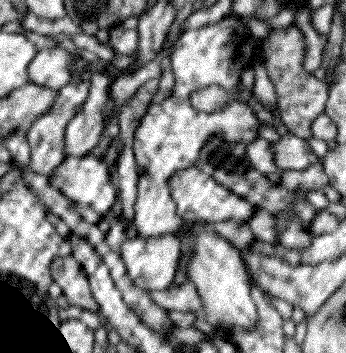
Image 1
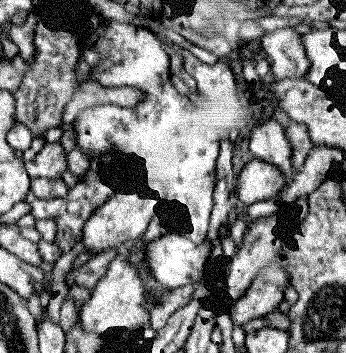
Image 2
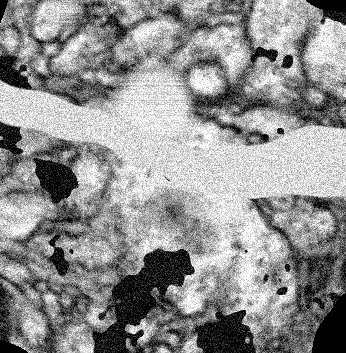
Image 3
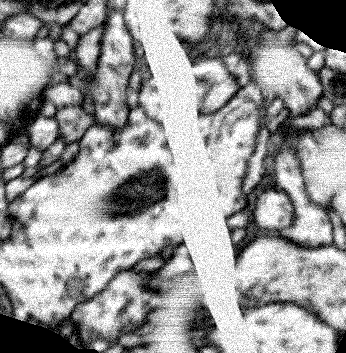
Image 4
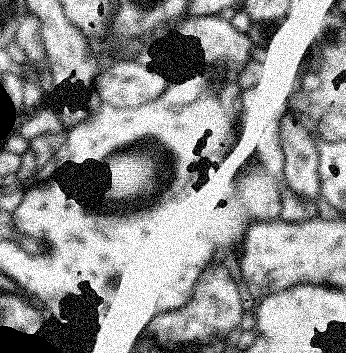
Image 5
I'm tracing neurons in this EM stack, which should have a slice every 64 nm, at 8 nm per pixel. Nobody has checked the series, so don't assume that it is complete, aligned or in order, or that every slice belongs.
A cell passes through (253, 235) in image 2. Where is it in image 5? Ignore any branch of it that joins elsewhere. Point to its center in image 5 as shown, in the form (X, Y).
(302, 156)

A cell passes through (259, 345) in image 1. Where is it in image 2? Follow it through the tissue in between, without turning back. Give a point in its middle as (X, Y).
(80, 347)

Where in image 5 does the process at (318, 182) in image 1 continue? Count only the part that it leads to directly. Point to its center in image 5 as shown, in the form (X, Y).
(47, 146)

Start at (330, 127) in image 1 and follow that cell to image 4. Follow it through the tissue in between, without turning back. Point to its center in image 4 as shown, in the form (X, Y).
(14, 154)

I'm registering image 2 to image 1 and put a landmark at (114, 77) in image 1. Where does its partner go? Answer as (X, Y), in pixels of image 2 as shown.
(225, 68)

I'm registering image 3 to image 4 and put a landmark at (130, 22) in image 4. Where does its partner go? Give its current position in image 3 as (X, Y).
(21, 234)

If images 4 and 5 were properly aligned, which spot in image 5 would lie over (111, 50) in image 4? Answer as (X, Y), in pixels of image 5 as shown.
(65, 56)

